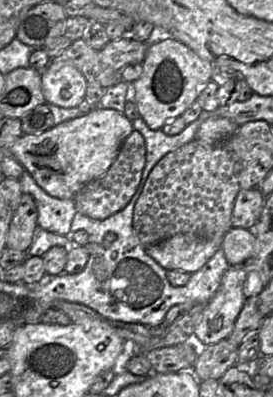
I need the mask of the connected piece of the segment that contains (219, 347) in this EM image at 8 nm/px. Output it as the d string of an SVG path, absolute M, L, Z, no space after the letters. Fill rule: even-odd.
M228 338L207 345L197 357L193 374L199 381L219 380L229 368L237 364L238 349L239 345Z

